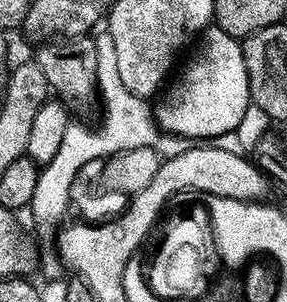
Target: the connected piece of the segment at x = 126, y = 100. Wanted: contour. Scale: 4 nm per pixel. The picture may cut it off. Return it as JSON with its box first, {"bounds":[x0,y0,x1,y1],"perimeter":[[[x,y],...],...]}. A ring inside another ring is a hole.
{"bounds":[28,29,193,225],"perimeter":[[[108,29],[99,30],[94,37],[97,57],[97,83],[100,101],[104,103],[104,121],[100,129],[90,131],[86,126],[71,122],[65,128],[63,140],[55,158],[39,170],[35,194],[32,195],[28,211],[33,219],[40,225],[54,225],[70,207],[70,191],[72,183],[79,170],[88,162],[96,159],[106,159],[115,154],[123,153],[138,148],[152,148],[161,158],[175,158],[193,148],[191,138],[176,138],[171,134],[162,133],[154,118],[153,110],[148,110],[149,105],[145,98],[132,95],[120,79],[117,70],[115,43]]]}

